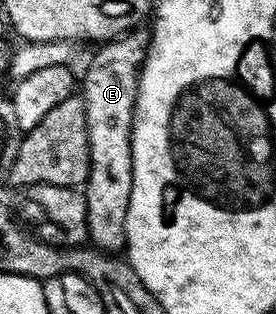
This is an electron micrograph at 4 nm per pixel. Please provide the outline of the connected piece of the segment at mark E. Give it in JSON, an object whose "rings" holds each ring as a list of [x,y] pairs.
{"rings":[[[144,27],[135,28],[124,36],[102,43],[101,48],[89,60],[89,69],[85,72],[85,81],[80,81],[79,90],[85,102],[87,114],[87,146],[91,154],[91,166],[83,185],[83,195],[87,202],[87,226],[92,247],[110,254],[117,254],[125,248],[125,227],[127,210],[133,185],[133,111],[137,101],[137,79],[141,76],[141,67],[149,53],[150,33]]]}

